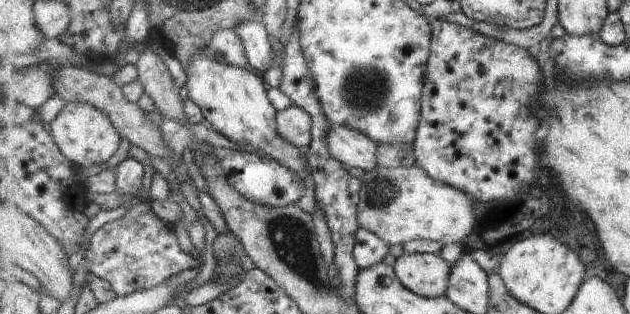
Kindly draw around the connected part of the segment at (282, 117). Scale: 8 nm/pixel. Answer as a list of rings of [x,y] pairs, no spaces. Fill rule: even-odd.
[[[291,104],[285,110],[278,111],[277,124],[280,135],[292,145],[303,148],[311,144],[312,118],[300,106]]]

